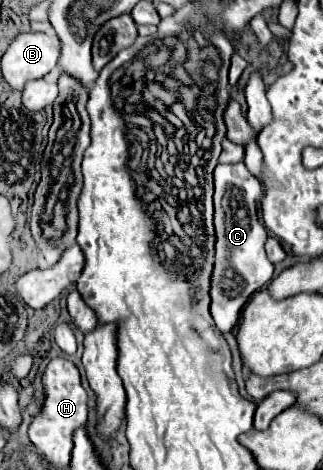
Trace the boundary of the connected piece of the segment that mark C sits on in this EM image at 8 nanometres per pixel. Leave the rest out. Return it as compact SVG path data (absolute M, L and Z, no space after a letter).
M243 162L237 164L217 164L213 170L215 192L213 192L213 224L215 224L215 266L211 272L211 316L221 332L231 332L239 322L239 312L249 300L249 296L273 278L273 264L265 256L265 226L259 222L257 206L263 196L263 184L245 168Z

